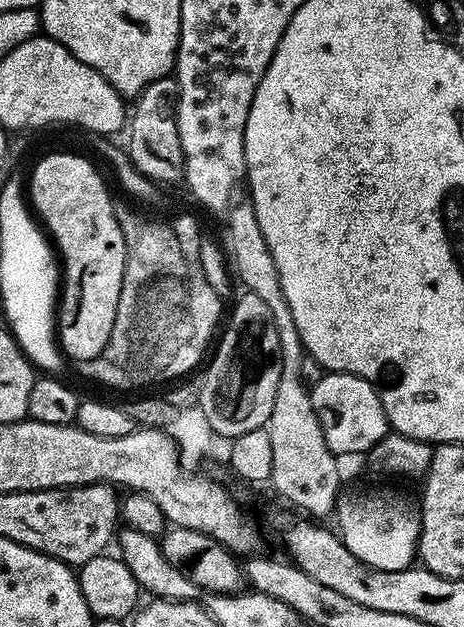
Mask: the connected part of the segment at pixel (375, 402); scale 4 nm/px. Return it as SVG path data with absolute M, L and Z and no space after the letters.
M344 371L324 373L321 381L317 381L317 385L313 385L309 390L313 401L313 413L317 413L317 421L321 421L321 433L325 433L325 445L329 445L329 449L336 457L359 454L362 456L371 451L373 445L377 445L377 441L381 441L389 434L387 410L383 408L383 402L375 384L368 379L347 375Z

